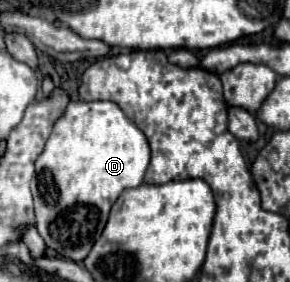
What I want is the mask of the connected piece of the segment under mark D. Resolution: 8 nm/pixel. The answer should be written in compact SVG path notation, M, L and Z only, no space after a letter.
M70 102L54 122L44 152L36 160L32 186L36 228L46 246L80 262L100 238L110 208L126 188L144 182L150 148L144 132L114 102Z

